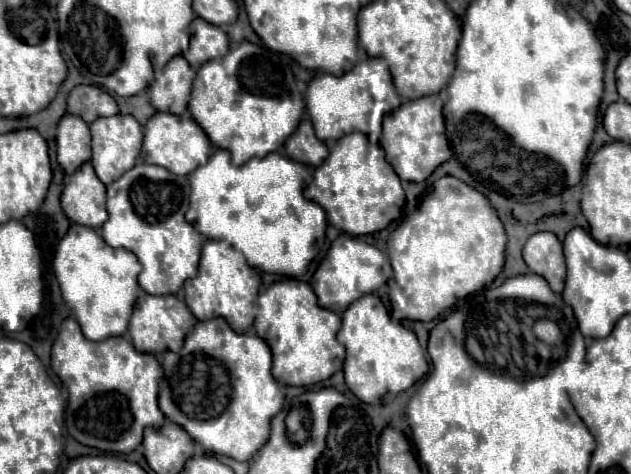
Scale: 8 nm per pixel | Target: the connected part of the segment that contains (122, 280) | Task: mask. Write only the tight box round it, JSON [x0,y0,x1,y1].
[53,224,141,340]

